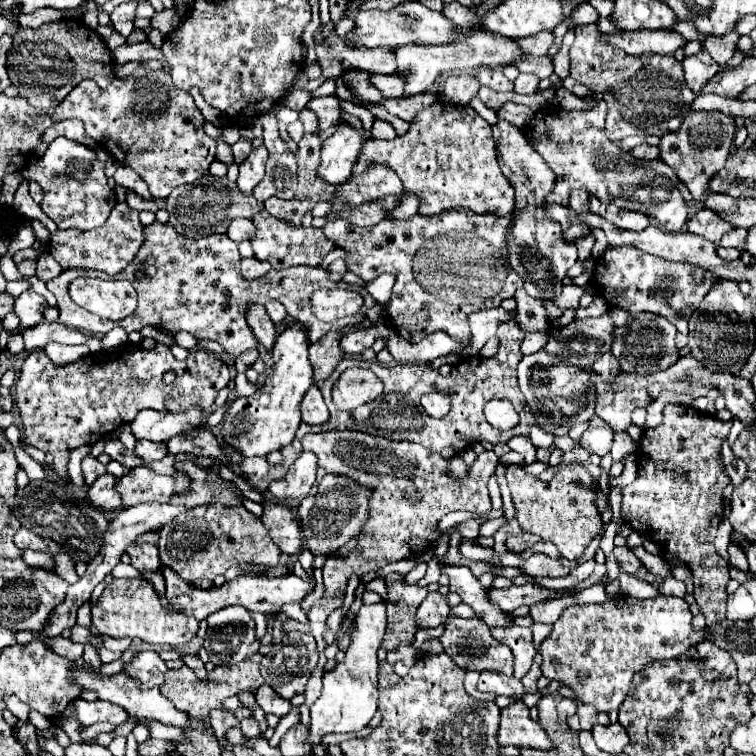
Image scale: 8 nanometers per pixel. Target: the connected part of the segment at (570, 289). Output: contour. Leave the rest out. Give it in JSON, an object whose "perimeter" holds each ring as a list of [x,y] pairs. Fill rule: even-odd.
{"perimeter":[[[566,284],[564,288],[562,288],[562,294],[558,296],[558,298],[554,298],[554,304],[558,306],[558,308],[578,308],[578,302],[580,302],[580,298],[582,298],[582,294],[586,292],[588,288],[584,288],[584,286],[576,286],[576,284]]]}

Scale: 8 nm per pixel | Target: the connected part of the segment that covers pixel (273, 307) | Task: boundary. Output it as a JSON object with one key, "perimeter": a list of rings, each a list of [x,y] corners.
{"perimeter":[[[270,300],[270,302],[266,304],[266,312],[268,312],[268,316],[272,318],[274,324],[284,322],[284,318],[286,318],[286,308],[284,308],[278,300]]]}

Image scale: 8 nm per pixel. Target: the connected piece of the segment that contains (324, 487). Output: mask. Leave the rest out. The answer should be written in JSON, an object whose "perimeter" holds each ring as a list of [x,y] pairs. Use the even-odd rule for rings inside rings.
{"perimeter":[[[326,474],[318,484],[316,496],[306,496],[296,508],[300,516],[300,530],[304,538],[304,548],[308,548],[314,556],[330,554],[336,548],[344,546],[348,538],[360,532],[360,524],[364,524],[364,516],[368,508],[368,490],[352,484],[352,480],[344,480],[342,476]]]}

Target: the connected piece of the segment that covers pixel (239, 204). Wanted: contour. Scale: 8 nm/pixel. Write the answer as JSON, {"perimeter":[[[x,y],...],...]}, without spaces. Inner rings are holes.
{"perimeter":[[[204,176],[192,184],[184,184],[178,186],[176,190],[172,190],[172,194],[166,200],[166,210],[170,214],[170,224],[174,226],[174,230],[184,236],[184,238],[202,238],[208,234],[220,234],[226,232],[226,228],[230,226],[230,222],[238,216],[248,216],[254,218],[254,214],[258,214],[264,206],[260,202],[256,202],[254,196],[244,196],[234,182],[230,182],[226,176],[218,178],[218,176]]]}

